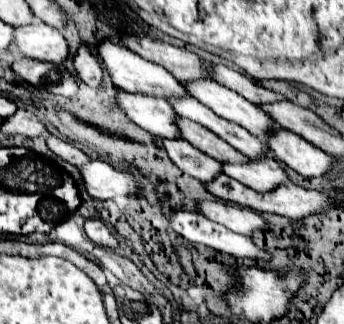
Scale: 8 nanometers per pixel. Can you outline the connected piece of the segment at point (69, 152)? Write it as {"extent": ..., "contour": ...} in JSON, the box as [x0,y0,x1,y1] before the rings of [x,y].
{"extent":[47,135,91,167],"contour":[[[51,135],[51,137],[47,139],[47,145],[49,145],[49,149],[51,149],[57,157],[61,157],[63,161],[67,161],[67,163],[71,163],[71,165],[75,165],[75,167],[81,167],[83,163],[87,163],[87,161],[91,159],[85,151],[81,151],[81,149],[75,147],[73,143],[63,141],[63,139],[55,137],[55,135]]]}

